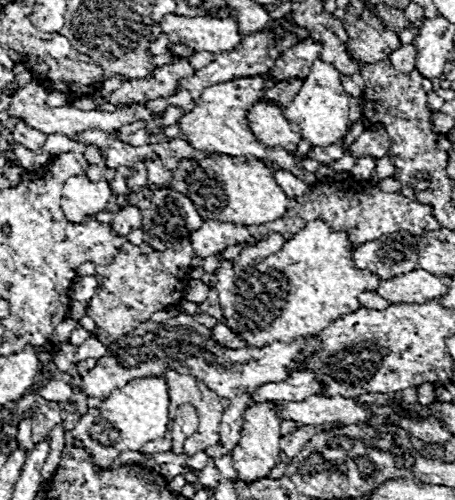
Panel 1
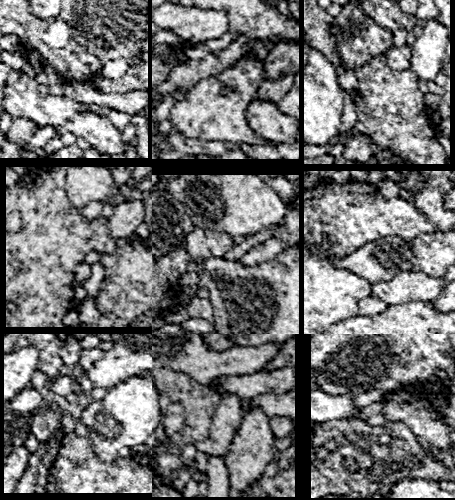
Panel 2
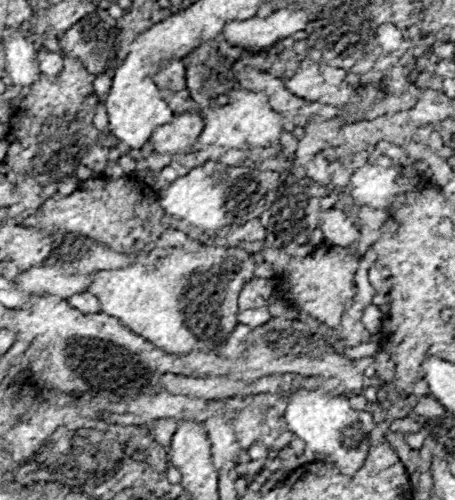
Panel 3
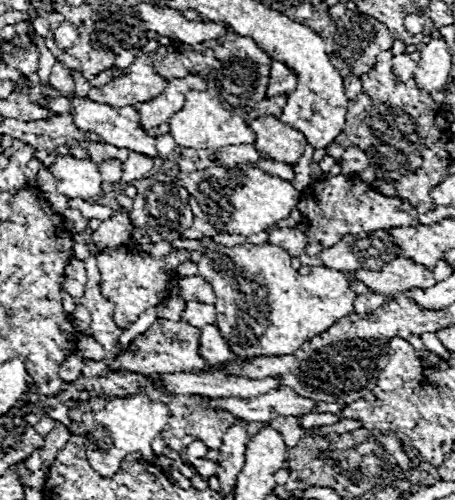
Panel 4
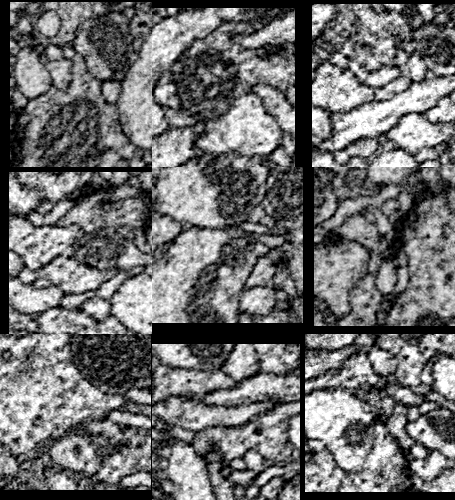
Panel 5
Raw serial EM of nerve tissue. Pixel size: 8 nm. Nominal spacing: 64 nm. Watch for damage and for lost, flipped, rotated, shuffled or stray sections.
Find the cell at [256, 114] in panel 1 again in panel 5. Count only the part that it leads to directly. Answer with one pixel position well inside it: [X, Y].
[160, 155]

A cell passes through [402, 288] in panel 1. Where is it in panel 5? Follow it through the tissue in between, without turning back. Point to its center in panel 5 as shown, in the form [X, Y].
[66, 274]

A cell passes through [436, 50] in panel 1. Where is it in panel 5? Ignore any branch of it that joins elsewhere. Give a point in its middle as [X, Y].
[30, 77]

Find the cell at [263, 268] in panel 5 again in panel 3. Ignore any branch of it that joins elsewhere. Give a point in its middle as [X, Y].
[255, 294]

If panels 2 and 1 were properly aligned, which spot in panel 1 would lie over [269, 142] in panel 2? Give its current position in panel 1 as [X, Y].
[274, 151]

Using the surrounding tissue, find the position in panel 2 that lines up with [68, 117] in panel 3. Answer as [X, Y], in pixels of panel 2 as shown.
[381, 114]

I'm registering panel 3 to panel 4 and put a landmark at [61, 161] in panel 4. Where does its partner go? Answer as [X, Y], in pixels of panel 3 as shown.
[393, 161]

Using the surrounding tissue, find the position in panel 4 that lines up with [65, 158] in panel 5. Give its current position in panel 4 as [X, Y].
[398, 156]

